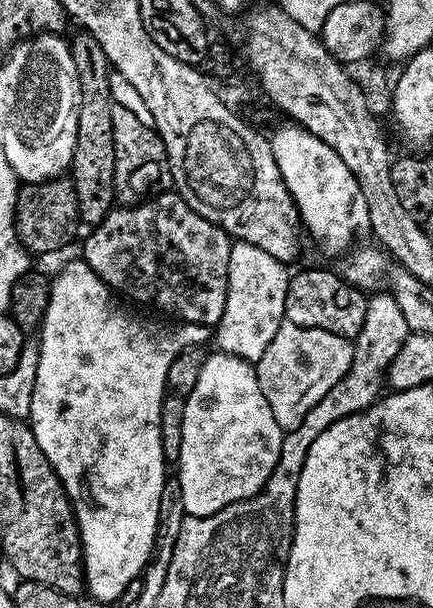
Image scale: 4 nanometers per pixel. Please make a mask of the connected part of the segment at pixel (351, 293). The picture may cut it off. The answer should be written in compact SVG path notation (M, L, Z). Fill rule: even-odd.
M301 270L289 279L284 321L299 324L303 328L319 328L323 332L335 332L339 336L352 340L356 338L359 328L363 328L368 303L366 291L360 286L352 286L340 273L332 274L329 270Z

